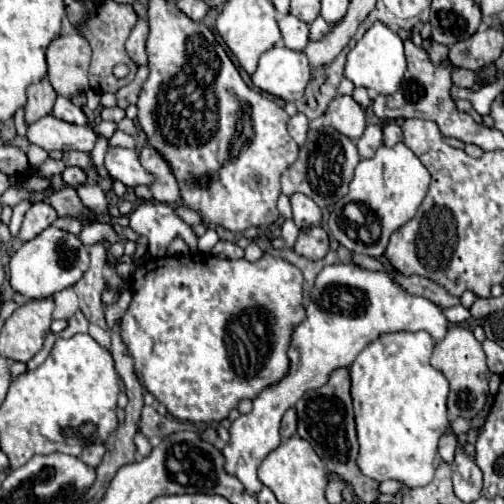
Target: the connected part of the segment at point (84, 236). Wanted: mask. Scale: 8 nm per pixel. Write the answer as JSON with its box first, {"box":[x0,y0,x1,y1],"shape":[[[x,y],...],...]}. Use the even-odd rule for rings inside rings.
{"box":[77,222,119,246],"shape":[[[95,222],[95,224],[89,224],[85,226],[79,236],[77,236],[85,246],[93,246],[97,242],[105,242],[105,244],[115,244],[119,242],[119,236],[113,232],[113,228],[109,224],[101,224],[101,222]]]}

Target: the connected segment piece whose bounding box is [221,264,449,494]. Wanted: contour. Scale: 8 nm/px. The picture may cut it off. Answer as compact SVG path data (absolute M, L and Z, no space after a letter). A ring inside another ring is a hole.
M333 264L325 266L315 280L311 292L311 304L307 306L307 320L293 330L289 360L289 374L269 388L265 388L255 400L249 414L239 416L231 428L231 440L223 446L225 470L239 478L249 494L257 494L263 484L257 478L257 468L263 458L275 450L281 442L279 424L285 410L293 408L303 392L323 386L329 374L337 368L349 368L355 356L379 336L387 332L419 332L425 330L435 342L443 340L449 324L437 304L423 296L405 292L387 272L365 270L357 264Z

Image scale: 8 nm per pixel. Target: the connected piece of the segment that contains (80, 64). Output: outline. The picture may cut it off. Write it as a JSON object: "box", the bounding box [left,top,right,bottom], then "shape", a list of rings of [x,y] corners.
{"box":[47,32,91,98],"shape":[[[71,32],[55,38],[47,48],[47,78],[55,92],[67,98],[75,98],[81,92],[89,90],[89,62],[91,46],[81,34]]]}

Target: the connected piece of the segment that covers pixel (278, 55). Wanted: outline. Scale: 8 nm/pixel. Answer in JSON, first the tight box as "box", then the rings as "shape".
{"box":[251,44,311,102],"shape":[[[277,44],[261,56],[257,72],[251,76],[251,80],[263,92],[269,92],[269,94],[273,94],[285,102],[295,102],[303,96],[305,86],[311,80],[311,66],[309,66],[309,60],[303,52],[295,52],[295,50],[285,48],[283,44]]]}

